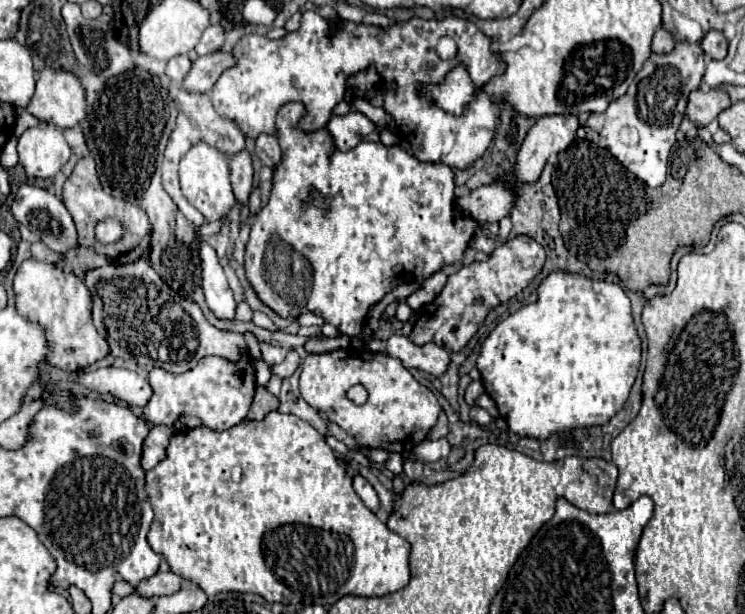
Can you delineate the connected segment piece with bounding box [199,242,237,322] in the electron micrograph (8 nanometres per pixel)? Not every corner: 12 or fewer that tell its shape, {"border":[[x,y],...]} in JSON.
{"border":[[201,242],[203,292],[219,320],[235,320],[237,304],[217,262]]}

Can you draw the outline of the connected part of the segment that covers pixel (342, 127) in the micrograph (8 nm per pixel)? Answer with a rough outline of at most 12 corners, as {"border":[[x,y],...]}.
{"border":[[361,112],[331,116],[325,128],[337,150],[351,150],[375,130]]}

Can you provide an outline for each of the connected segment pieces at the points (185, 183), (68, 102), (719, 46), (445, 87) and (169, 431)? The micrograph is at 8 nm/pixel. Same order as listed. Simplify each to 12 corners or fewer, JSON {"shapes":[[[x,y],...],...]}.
{"shapes":[[[205,144],[181,158],[183,196],[209,222],[237,202],[229,156]],[[43,68],[27,112],[57,128],[85,118],[73,72]],[[711,30],[701,48],[713,60],[727,56],[727,38]],[[463,66],[443,84],[427,86],[427,98],[459,116],[473,98],[473,82]],[[153,426],[145,438],[141,468],[155,468],[175,428]]]}

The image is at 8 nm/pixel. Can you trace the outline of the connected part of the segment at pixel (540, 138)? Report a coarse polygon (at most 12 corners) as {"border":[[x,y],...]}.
{"border":[[543,116],[529,130],[515,176],[535,182],[551,152],[565,150],[577,116]]}

